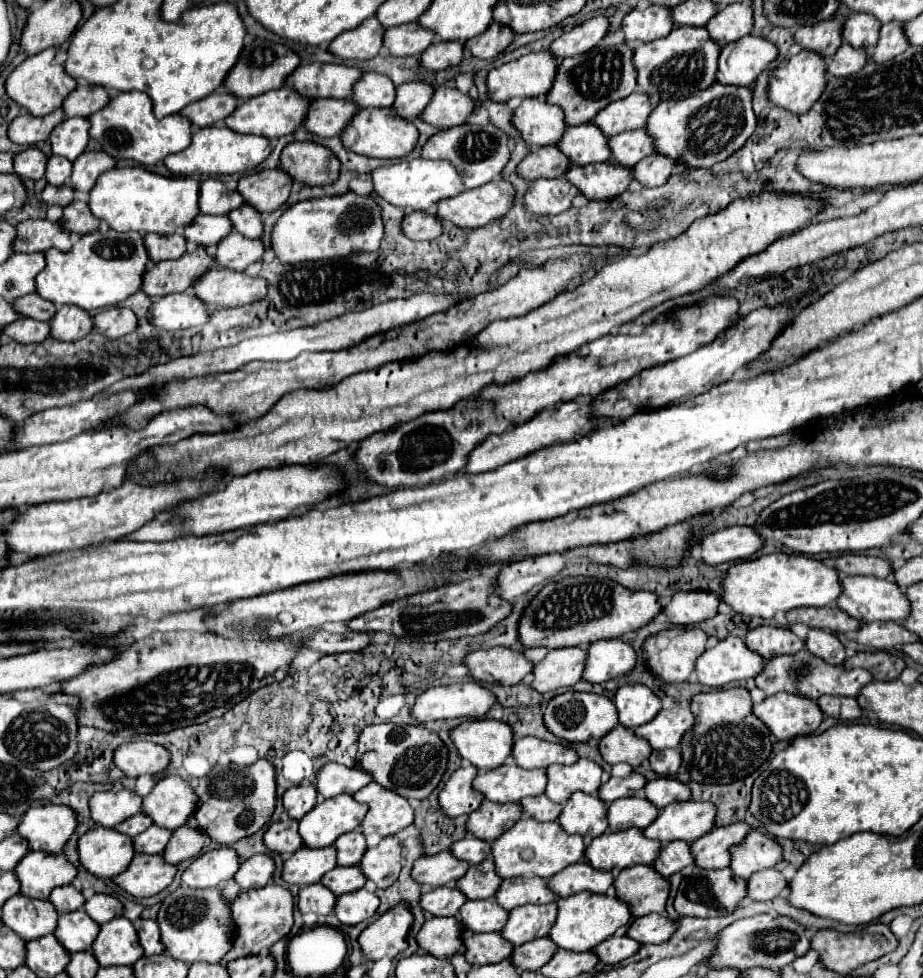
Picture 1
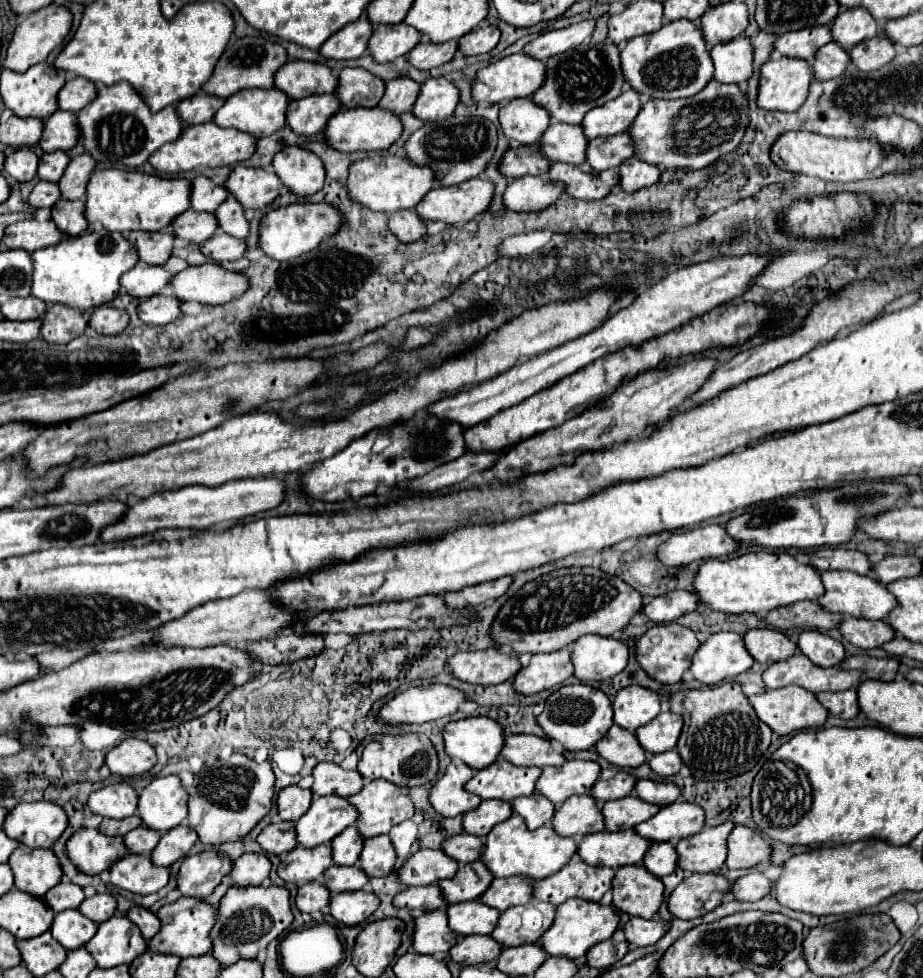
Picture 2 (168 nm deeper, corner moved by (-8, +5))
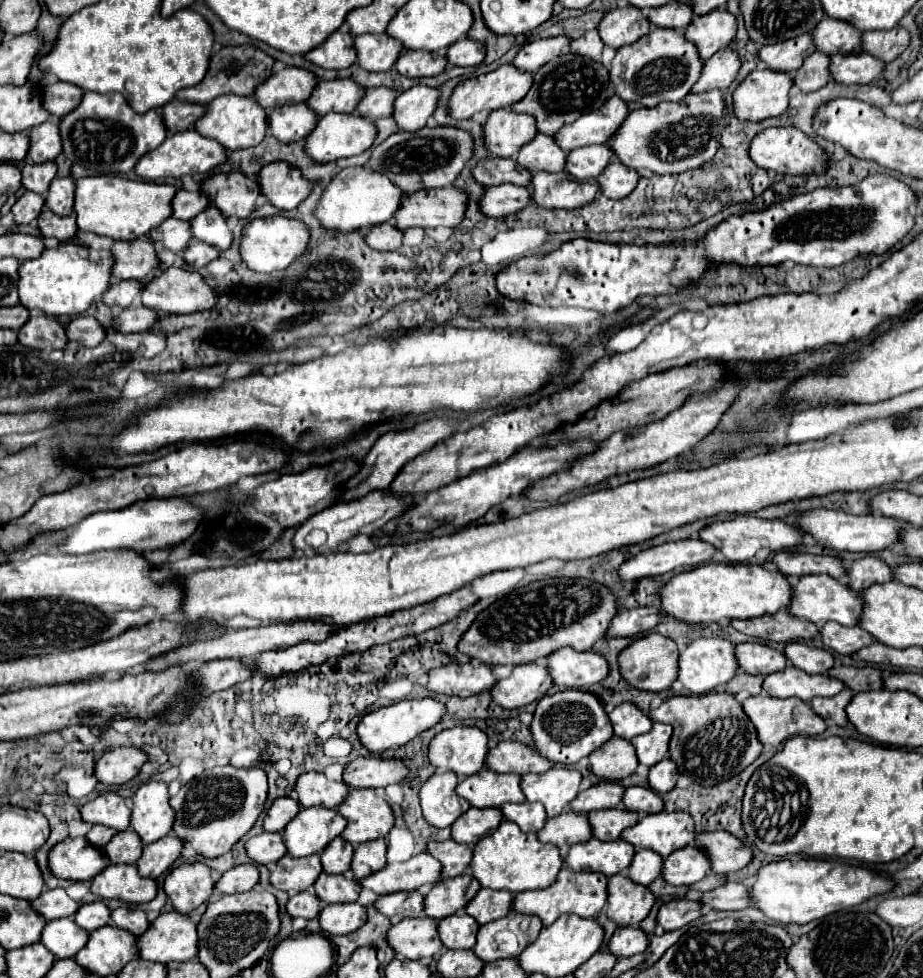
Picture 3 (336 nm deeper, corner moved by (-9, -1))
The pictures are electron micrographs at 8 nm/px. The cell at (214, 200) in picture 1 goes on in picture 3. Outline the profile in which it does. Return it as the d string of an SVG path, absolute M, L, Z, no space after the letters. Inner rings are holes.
M180 189L172 201L172 209L174 209L174 217L176 219L184 219L190 221L194 219L194 215L202 213L206 207L210 205L210 199L204 191L188 191L188 189Z

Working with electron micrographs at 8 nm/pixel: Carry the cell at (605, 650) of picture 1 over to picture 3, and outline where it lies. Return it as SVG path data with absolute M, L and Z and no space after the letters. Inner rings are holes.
M564 647L548 657L548 669L556 685L580 689L606 679L610 665L594 651L574 651Z

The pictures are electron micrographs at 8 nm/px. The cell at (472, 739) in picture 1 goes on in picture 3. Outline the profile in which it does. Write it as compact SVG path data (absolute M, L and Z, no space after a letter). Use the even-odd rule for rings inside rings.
M452 727L438 733L428 747L428 759L438 771L452 769L458 777L474 775L484 767L488 735L478 727Z

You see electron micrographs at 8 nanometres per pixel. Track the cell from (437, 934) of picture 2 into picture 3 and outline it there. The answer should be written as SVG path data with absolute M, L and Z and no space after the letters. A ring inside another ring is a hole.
M426 915L392 925L388 941L404 959L432 959L444 947L438 939L438 923Z

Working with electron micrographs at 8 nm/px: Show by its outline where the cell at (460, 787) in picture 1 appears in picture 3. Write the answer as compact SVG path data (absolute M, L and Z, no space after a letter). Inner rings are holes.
M454 771L434 773L420 789L420 807L424 819L434 827L450 827L462 813L470 809L466 799L456 795L458 775Z

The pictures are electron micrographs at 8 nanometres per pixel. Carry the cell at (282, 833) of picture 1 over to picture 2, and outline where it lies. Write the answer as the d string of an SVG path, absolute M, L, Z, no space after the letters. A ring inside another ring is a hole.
M291 821L269 823L259 833L257 843L261 845L261 849L265 849L265 853L271 853L271 855L289 853L297 845L297 839L293 837L293 823Z

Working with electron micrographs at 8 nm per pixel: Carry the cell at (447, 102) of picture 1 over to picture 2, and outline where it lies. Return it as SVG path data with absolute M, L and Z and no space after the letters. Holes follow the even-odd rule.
M427 79L421 83L411 113L421 121L441 121L453 115L459 103L457 87L447 79Z

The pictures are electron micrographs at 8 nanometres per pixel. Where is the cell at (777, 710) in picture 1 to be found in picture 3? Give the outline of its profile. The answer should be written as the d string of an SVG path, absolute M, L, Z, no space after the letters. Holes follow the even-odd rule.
M750 697L742 703L746 715L752 719L758 737L764 745L774 745L778 747L780 743L784 743L786 739L790 739L792 735L820 735L826 729L826 723L820 715L814 715L814 711L810 711L810 705L798 697L788 697L788 699L778 699L778 697Z

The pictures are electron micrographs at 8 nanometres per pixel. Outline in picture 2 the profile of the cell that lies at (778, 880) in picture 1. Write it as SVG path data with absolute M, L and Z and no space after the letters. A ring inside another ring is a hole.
M751 871L745 877L739 877L737 881L733 881L729 893L737 901L757 901L757 899L769 895L771 893L771 887L773 887L773 881L769 881L759 871Z

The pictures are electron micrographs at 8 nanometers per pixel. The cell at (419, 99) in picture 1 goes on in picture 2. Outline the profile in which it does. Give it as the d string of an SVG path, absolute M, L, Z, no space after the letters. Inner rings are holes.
M397 77L385 83L385 95L381 97L379 105L385 111L391 111L395 115L401 115L405 111L411 111L413 101L417 97L419 83L415 83L409 77Z

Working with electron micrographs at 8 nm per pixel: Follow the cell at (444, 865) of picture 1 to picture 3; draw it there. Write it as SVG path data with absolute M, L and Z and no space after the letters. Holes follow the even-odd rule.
M428 853L414 855L406 863L388 863L382 871L368 875L360 881L362 887L372 889L376 895L398 891L416 891L424 885L436 885L442 879L442 865Z

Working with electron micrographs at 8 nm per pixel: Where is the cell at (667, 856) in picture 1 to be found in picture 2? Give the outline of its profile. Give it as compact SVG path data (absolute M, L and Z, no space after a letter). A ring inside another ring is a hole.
M653 843L649 847L649 851L645 853L643 857L643 867L653 873L655 877L665 877L669 873L675 871L677 867L677 853L675 853L675 847L671 843L665 843L665 845L657 845Z

